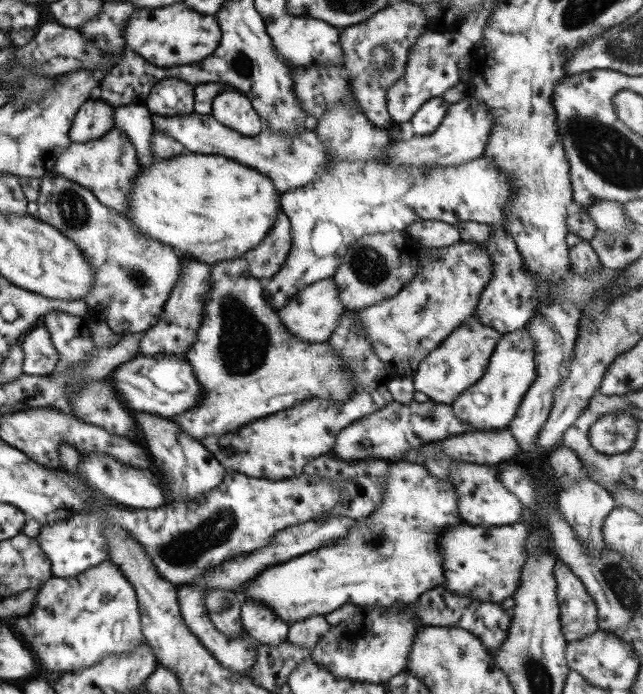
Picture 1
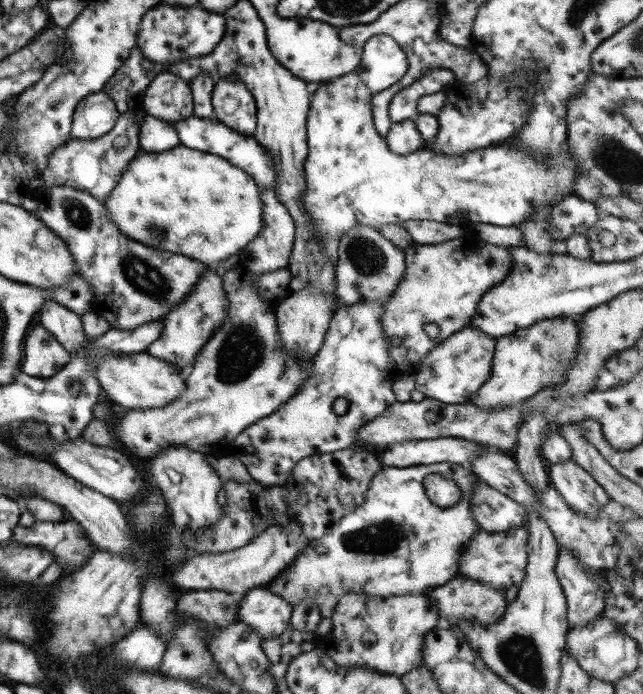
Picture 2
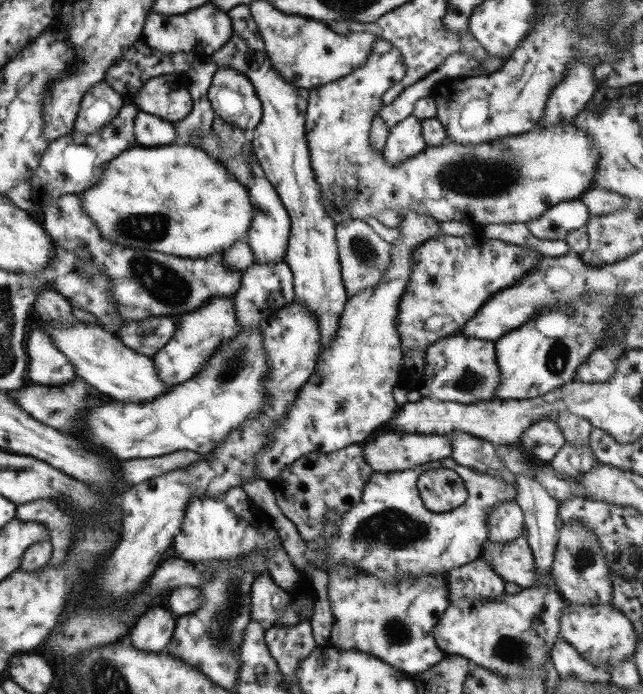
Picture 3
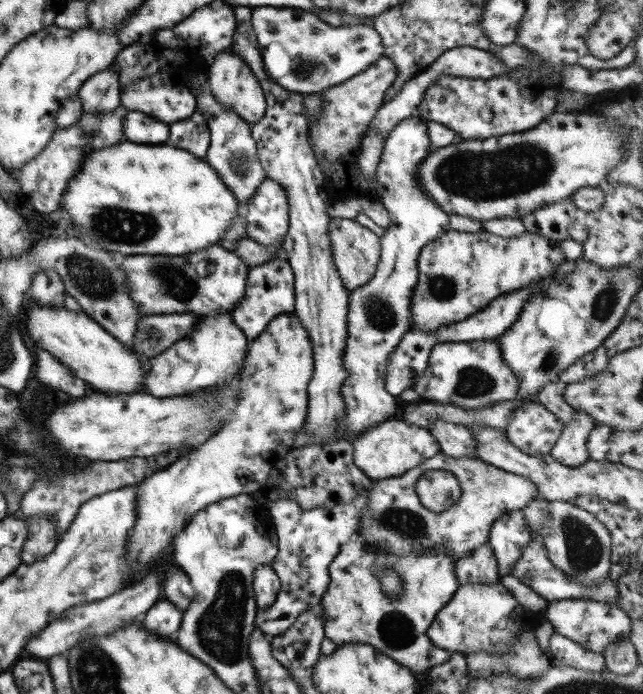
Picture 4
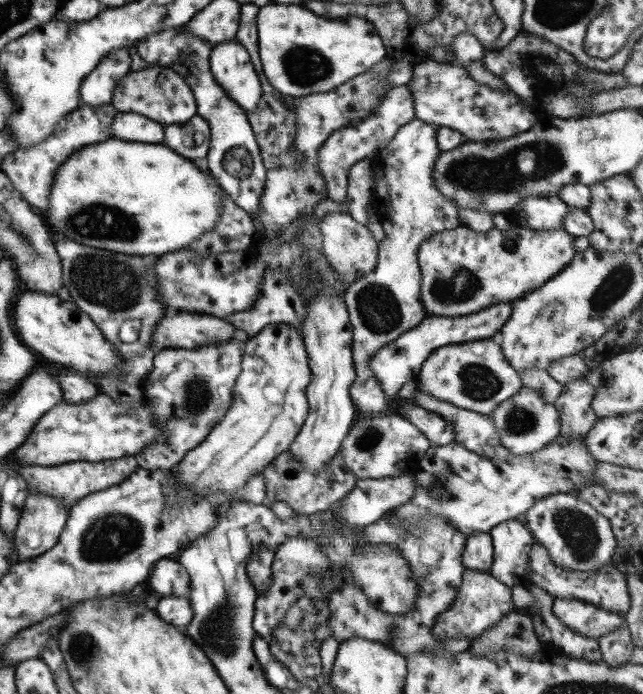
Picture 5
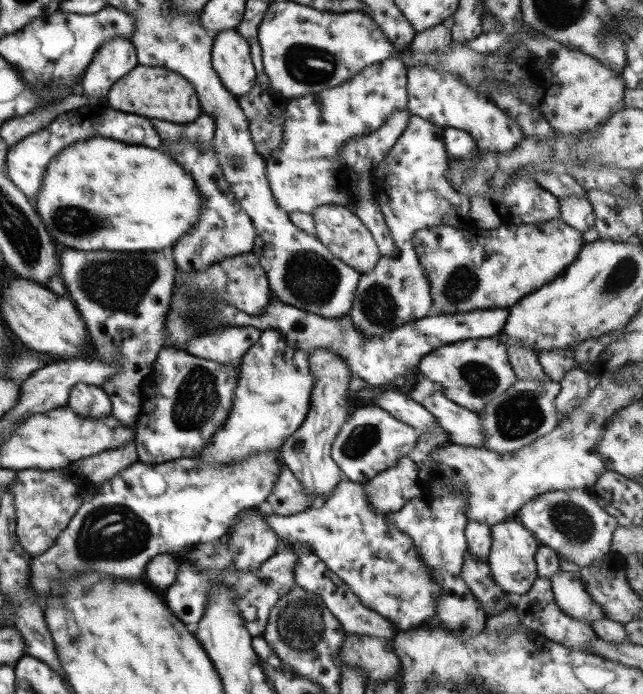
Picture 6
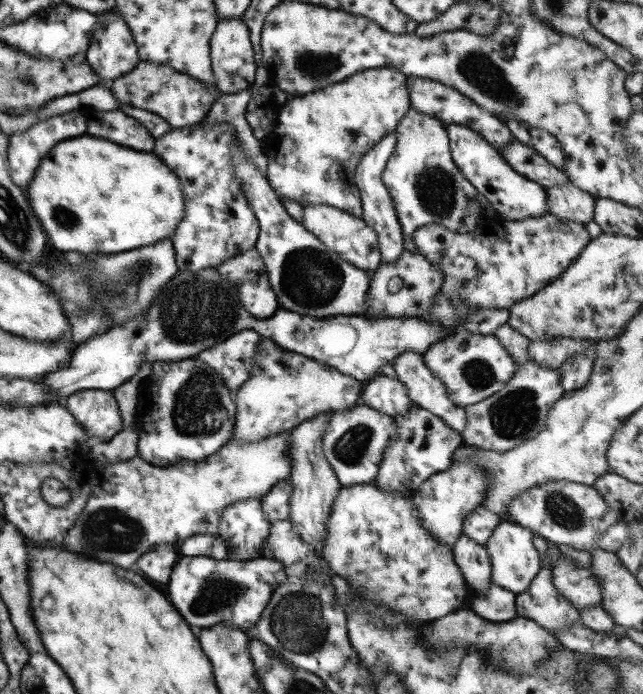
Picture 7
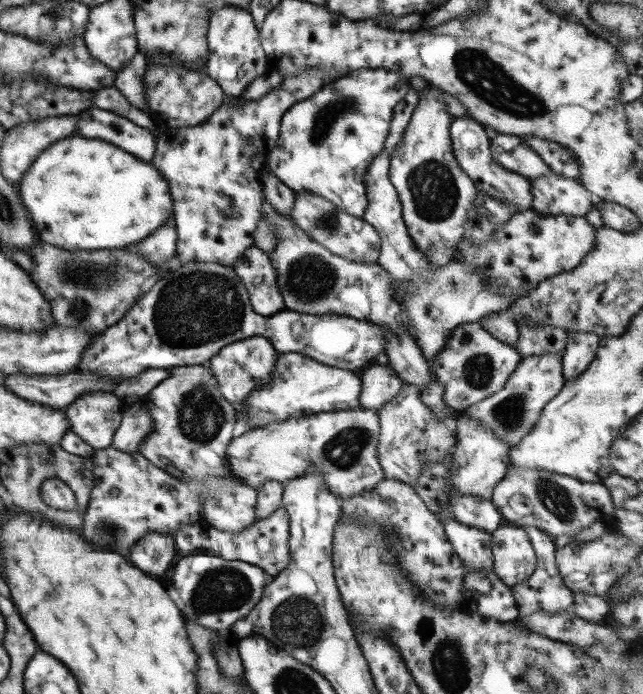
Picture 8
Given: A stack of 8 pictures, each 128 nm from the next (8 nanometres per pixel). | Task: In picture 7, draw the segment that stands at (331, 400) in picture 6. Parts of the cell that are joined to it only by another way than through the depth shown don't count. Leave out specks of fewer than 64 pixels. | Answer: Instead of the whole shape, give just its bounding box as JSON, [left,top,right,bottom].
[287,411,340,560]

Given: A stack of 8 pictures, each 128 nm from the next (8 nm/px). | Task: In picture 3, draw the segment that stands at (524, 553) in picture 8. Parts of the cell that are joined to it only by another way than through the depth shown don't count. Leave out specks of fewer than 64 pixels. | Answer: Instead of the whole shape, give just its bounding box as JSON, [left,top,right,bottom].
[485,499,525,544]

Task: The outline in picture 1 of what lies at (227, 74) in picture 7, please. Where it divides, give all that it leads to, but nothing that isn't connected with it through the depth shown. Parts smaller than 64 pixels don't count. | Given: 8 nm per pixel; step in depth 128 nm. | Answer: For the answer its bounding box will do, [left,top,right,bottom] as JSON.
[210,86,264,137]

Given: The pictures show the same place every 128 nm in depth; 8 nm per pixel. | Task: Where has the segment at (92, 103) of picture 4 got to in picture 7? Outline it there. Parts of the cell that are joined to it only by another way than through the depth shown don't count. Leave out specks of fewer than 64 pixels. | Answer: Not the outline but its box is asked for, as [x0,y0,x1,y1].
[84,8,140,86]

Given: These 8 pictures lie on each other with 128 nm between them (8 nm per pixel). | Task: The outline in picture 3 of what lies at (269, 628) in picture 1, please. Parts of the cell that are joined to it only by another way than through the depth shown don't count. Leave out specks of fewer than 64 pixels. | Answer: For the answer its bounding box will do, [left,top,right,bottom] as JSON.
[249,573,289,629]

